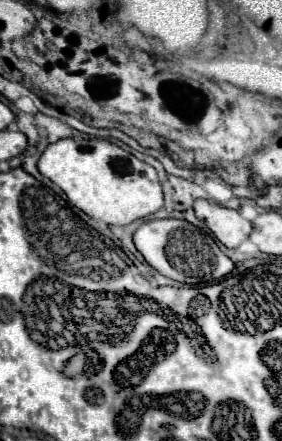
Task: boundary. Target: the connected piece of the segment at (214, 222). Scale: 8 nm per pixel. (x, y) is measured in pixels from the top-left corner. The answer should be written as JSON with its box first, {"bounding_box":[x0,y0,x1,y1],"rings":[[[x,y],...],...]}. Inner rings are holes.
{"bounding_box":[194,200,252,248],"rings":[[[196,200],[194,212],[196,212],[196,218],[206,222],[206,226],[226,248],[238,248],[252,232],[252,224],[244,220],[238,210],[224,208],[216,202]]]}

